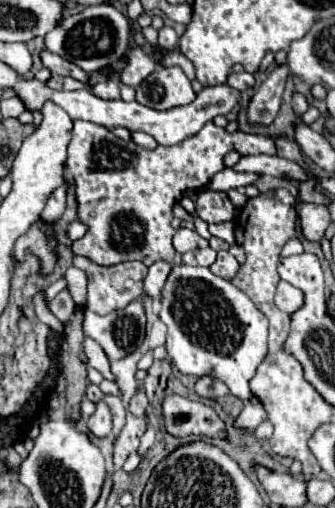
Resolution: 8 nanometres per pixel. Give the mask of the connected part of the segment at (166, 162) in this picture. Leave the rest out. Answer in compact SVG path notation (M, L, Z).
M75 121L73 127L73 139L69 143L69 161L67 169L73 173L75 179L75 193L77 193L77 203L79 203L79 221L87 225L85 237L73 241L71 249L75 255L83 255L89 261L97 265L117 265L123 261L141 261L147 267L151 267L157 261L167 261L173 263L175 259L175 249L173 249L173 235L175 229L171 227L173 219L173 205L183 197L187 189L205 189L209 179L225 169L223 157L227 151L239 151L243 155L275 155L275 141L271 137L263 135L249 135L249 133L227 133L223 127L217 127L215 123L207 123L197 135L191 135L183 139L177 145L171 147L157 147L155 151L145 151L133 141L123 141L115 137L109 129L101 125L93 125L89 121Z

